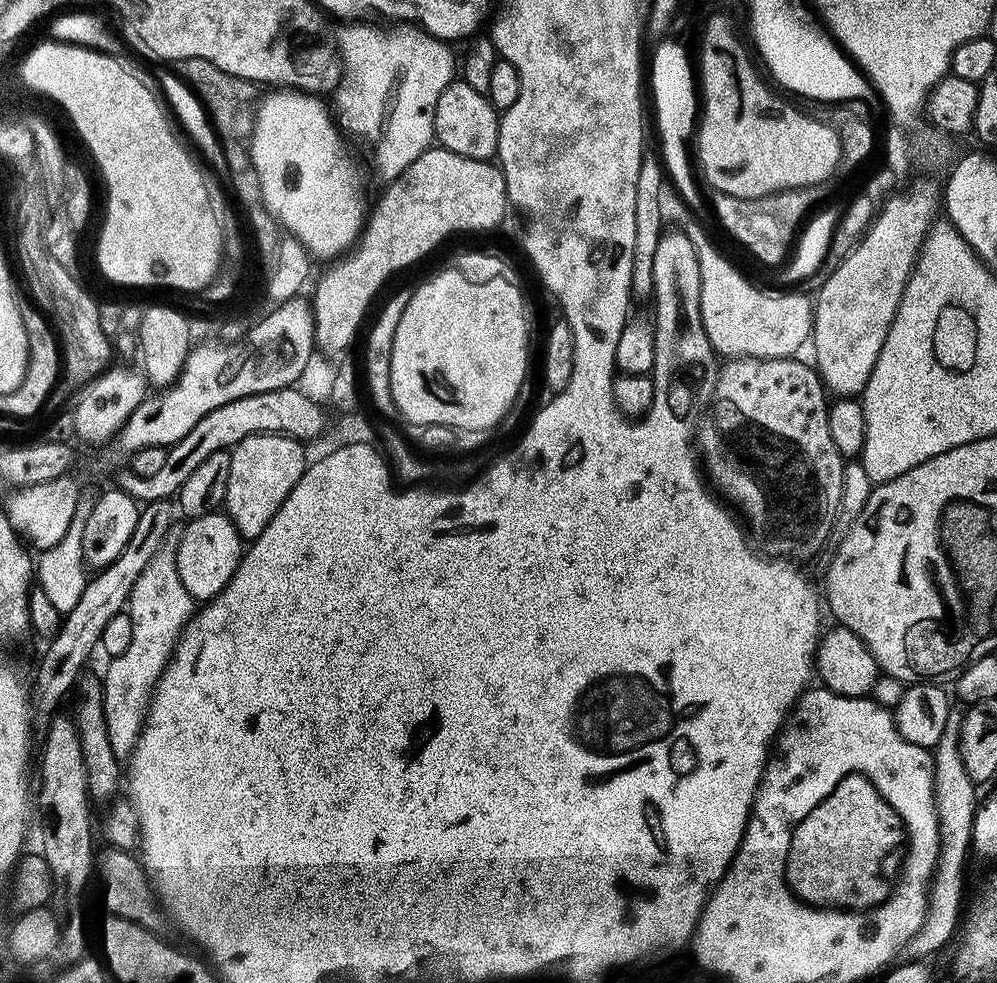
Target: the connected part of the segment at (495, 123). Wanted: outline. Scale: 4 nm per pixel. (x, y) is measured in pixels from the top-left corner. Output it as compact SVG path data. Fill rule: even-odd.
M456 78L446 86L438 98L434 114L436 127L435 139L439 147L466 158L491 161L496 156L496 147L500 137L500 116L487 96L478 94L462 78Z

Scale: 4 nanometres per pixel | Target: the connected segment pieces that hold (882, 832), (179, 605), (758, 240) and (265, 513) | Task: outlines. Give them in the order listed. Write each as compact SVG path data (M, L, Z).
M850 768L822 798L818 798L818 802L808 810L808 816L794 824L796 838L788 862L790 888L800 894L800 900L814 902L810 912L860 916L884 908L894 898L914 846L912 832L908 830L906 816L898 812L866 770Z
M174 522L160 545L158 554L139 575L134 589L128 596L126 611L133 627L133 638L123 654L107 661L108 669L102 672L104 710L110 746L117 758L131 757L132 751L144 729L144 717L148 714L148 703L152 691L164 673L164 667L172 658L172 652L180 640L188 621L192 619L196 602L186 590L178 574L177 554L183 539L185 525Z
M817 186L815 188L792 188L788 192L776 192L773 196L759 196L758 198L754 198L753 200L751 200L750 198L738 198L734 194L726 194L725 192L716 192L715 195L713 195L714 198L712 200L712 208L714 211L716 211L717 222L720 223L721 226L724 227L725 230L728 231L729 234L732 235L733 238L736 239L737 242L740 243L741 246L744 247L750 255L753 256L754 259L761 260L761 262L764 264L782 263L781 265L783 265L785 261L789 259L790 253L793 251L794 245L797 243L798 233L801 231L801 229L804 228L806 221L813 214L820 212L821 209L825 207L826 203L824 203L824 199L826 199L828 196L828 192L826 189L827 187L824 186Z
M267 432L251 436L231 449L230 482L226 482L223 511L232 520L245 541L258 539L270 526L270 518L278 514L282 502L294 490L306 467L305 445L291 436L275 436Z

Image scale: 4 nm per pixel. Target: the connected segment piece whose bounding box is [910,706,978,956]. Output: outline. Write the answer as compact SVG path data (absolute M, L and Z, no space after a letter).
M951 707L947 714L946 727L932 752L932 793L939 826L939 854L936 868L932 871L932 882L928 886L928 910L924 914L922 926L917 930L916 937L912 939L910 945L910 952L916 956L928 956L931 952L938 951L948 939L951 941L957 931L958 917L962 912L964 864L966 854L969 855L970 852L972 822L978 805L977 787L966 774L962 763L960 750L962 720L963 711L959 707Z

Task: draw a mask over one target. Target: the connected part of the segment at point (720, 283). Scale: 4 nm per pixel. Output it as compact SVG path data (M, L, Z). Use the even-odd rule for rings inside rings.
M697 248L696 257L698 262L704 260L704 278L700 281L700 321L713 352L724 358L749 356L787 360L795 357L803 344L805 347L809 343L814 304L803 291L771 296L736 272L727 255L716 260L708 248Z

